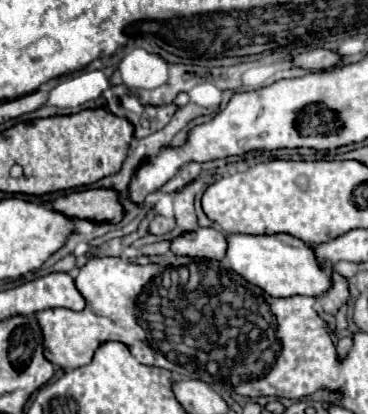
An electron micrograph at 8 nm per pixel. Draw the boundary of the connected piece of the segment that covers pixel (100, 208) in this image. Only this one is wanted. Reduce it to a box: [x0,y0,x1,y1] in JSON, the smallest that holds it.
[52,188,124,224]

